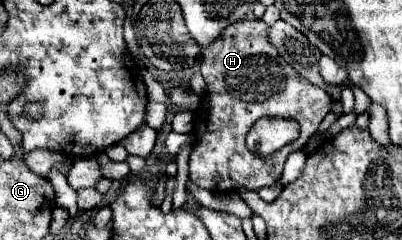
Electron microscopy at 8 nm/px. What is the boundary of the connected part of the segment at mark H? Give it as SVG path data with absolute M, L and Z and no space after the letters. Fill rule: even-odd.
M244 19L234 23L204 51L200 73L206 79L206 93L194 111L194 149L190 153L188 181L208 191L230 191L232 187L260 189L280 183L286 157L292 147L304 147L318 131L320 121L332 107L332 99L320 87L306 81L278 51L266 41L268 25ZM262 117L292 119L300 125L296 143L286 145L270 157L256 157L246 149L244 137Z

